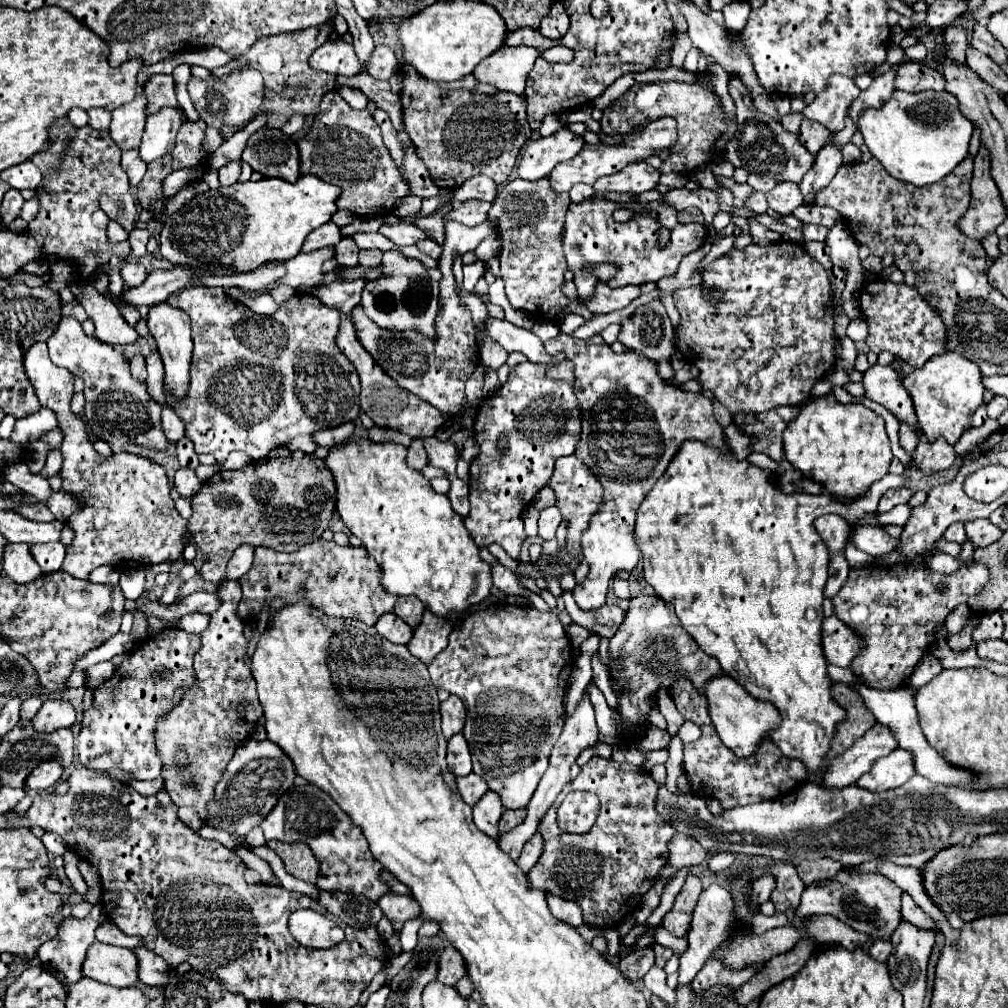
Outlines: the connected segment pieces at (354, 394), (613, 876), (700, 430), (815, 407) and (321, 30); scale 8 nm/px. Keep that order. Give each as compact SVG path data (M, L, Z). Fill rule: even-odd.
M189 286L189 290L181 292L179 298L179 308L185 310L189 314L189 318L193 318L193 306L197 308L195 318L199 316L199 306L203 306L205 296L207 296L207 318L201 318L201 322L193 322L193 360L191 360L191 382L189 382L189 390L185 394L185 398L169 398L171 408L177 412L177 416L185 422L185 436L195 444L195 452L197 454L213 454L217 458L217 464L221 464L229 452L233 450L241 450L245 452L249 458L253 460L261 460L267 458L271 454L271 450L287 446L295 436L299 434L315 434L317 430L327 430L327 428L335 428L341 426L345 422L351 422L359 416L361 406L359 406L359 378L357 372L353 370L353 364L345 358L345 354L341 354L341 350L335 344L335 336L339 330L339 312L337 310L329 310L329 306L321 306L321 300L317 300L313 294L301 294L297 292L297 296L289 298L287 302L281 304L281 308L277 310L277 314L273 316L259 316L253 314L253 310L249 310L245 304L231 300L221 288L209 288L207 286Z
M593 756L561 794L569 790L589 790L597 794L601 802L599 818L589 832L571 834L557 826L557 808L551 806L539 826L545 840L543 854L527 876L533 888L575 900L583 910L585 924L601 930L609 926L615 928L637 908L643 894L655 884L655 878L669 860L667 846L675 830L665 818L659 818L655 808L659 782L643 768L627 770L625 764Z
M559 334L557 338L545 342L545 350L549 354L565 352L565 356L575 366L575 396L579 398L579 408L583 414L581 418L583 430L581 430L581 440L577 444L575 456L581 458L585 466L589 466L589 470L597 476L597 480L603 484L603 490L605 490L603 506L599 506L597 514L593 514L587 530L581 536L583 554L591 566L591 574L573 588L575 602L583 610L595 610L605 604L609 580L613 578L613 574L617 574L619 570L637 568L641 560L641 550L637 546L637 536L635 536L635 514L643 498L647 496L647 492L663 476L669 462L679 452L681 444L685 440L699 440L707 446L719 448L721 454L729 454L731 450L729 450L729 444L725 442L723 428L713 418L711 400L701 392L697 398L693 394L687 394L681 388L667 384L657 374L657 362L653 362L651 358L645 358L643 354L637 354L637 352L615 354L601 336L593 336L589 340L577 340L575 336ZM643 406L649 410L651 418L643 418Z
M829 394L805 404L799 416L787 424L783 442L785 458L795 470L843 500L863 496L873 482L889 474L893 458L883 418L861 404L839 404Z
M311 26L309 30L297 30L291 34L275 34L269 38L261 38L261 42L255 42L251 50L245 52L239 60L213 70L213 74L223 76L235 68L257 68L265 80L265 104L261 106L261 112L271 112L267 124L281 128L287 122L287 118L295 112L315 116L319 112L319 102L323 94L335 90L337 82L335 76L313 70L309 66L309 56L317 46L325 44L327 38L329 38L329 26Z

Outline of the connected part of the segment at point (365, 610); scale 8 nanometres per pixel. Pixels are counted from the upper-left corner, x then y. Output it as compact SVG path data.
M323 538L291 554L261 546L255 550L253 568L239 580L243 598L239 602L237 614L241 620L255 622L265 604L273 598L283 598L287 604L303 598L323 614L337 618L359 618L367 626L375 626L377 618L393 612L397 602L397 596L387 594L381 588L379 578L381 570L371 558L367 558L363 546L339 546L333 540Z

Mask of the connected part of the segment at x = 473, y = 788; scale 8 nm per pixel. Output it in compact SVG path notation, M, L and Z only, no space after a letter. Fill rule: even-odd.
M469 774L469 776L463 776L463 778L457 778L457 788L459 788L459 794L461 798L469 804L469 806L475 806L479 802L479 798L489 790L487 788L487 782L477 776L477 774Z

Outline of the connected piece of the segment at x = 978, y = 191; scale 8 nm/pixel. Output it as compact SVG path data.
M985 146L979 148L973 160L975 160L975 172L971 180L971 190L973 190L971 204L965 216L961 218L959 228L967 236L981 240L985 234L993 232L1007 218L1007 210L993 182L989 170L989 152L985 150Z

